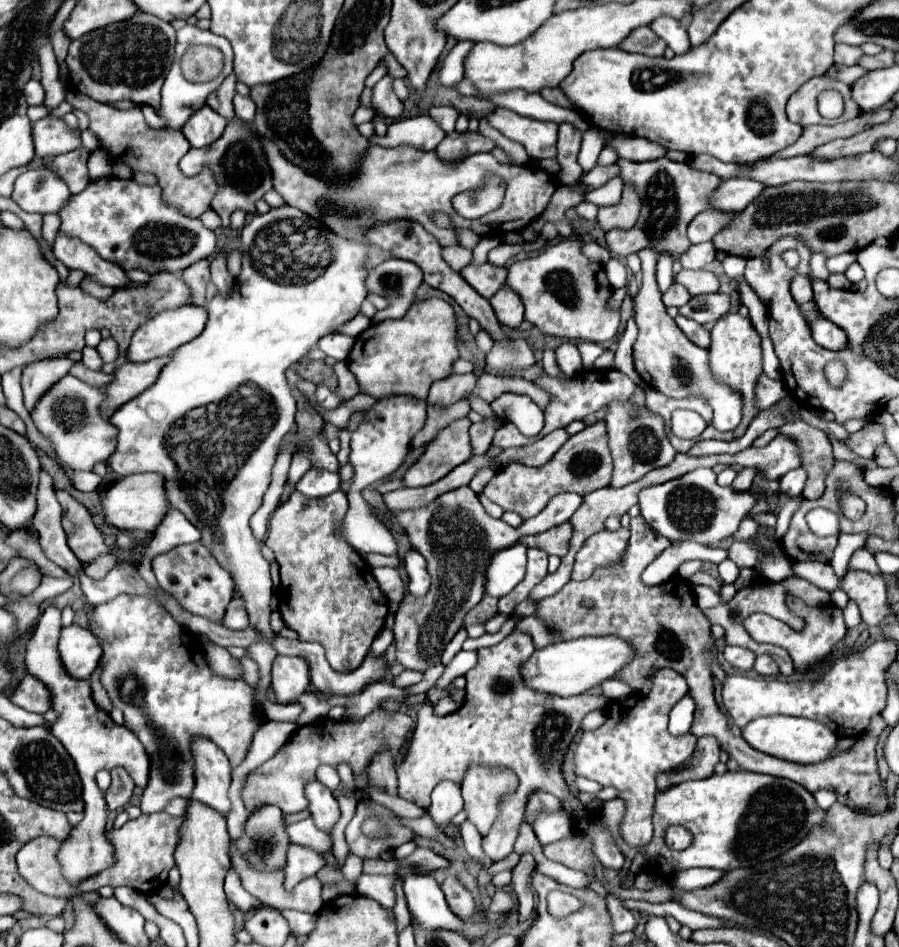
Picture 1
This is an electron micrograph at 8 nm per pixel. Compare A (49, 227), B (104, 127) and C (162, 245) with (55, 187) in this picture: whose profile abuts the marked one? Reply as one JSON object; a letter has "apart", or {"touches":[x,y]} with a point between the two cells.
{"A":{"touches":[49,213]},"B":"apart","C":{"touches":[63,203]}}

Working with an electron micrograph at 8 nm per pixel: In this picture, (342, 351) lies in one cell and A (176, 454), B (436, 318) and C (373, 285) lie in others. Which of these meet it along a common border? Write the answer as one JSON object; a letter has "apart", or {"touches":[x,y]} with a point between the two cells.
{"A":{"touches":[324,335]},"B":{"touches":[350,349]},"C":"apart"}

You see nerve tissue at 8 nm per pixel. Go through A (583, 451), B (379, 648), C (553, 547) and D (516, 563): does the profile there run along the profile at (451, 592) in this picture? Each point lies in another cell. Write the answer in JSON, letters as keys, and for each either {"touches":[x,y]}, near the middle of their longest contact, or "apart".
{"A":{"touches":[551,498]},"B":{"touches":[393,635]},"C":{"touches":[543,530]},"D":{"touches":[490,563]}}

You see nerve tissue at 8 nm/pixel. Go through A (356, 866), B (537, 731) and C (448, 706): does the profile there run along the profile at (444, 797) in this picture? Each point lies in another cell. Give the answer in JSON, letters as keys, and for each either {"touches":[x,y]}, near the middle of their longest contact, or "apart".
{"A":"apart","B":{"touches":[436,785]},"C":"apart"}

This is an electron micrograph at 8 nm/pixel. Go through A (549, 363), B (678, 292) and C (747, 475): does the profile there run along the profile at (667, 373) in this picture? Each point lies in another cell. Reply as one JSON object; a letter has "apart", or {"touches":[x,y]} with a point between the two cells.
{"A":"apart","B":{"touches":[662,300]},"C":"apart"}

